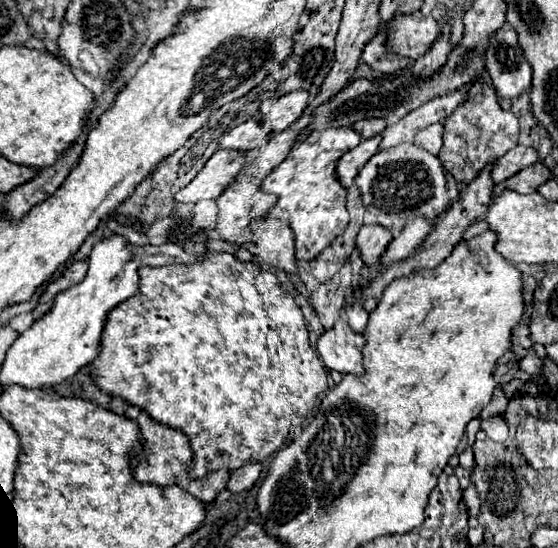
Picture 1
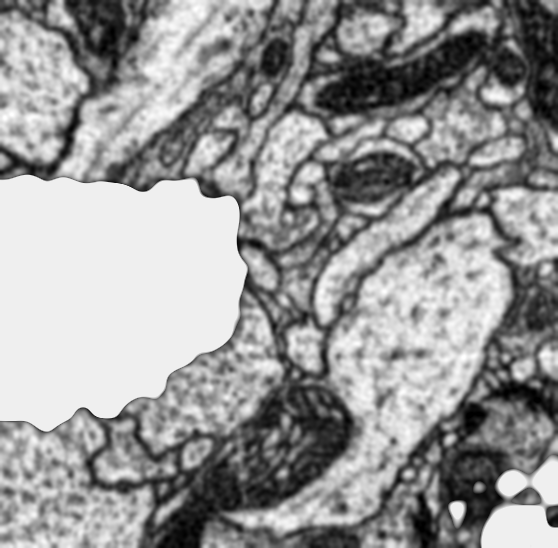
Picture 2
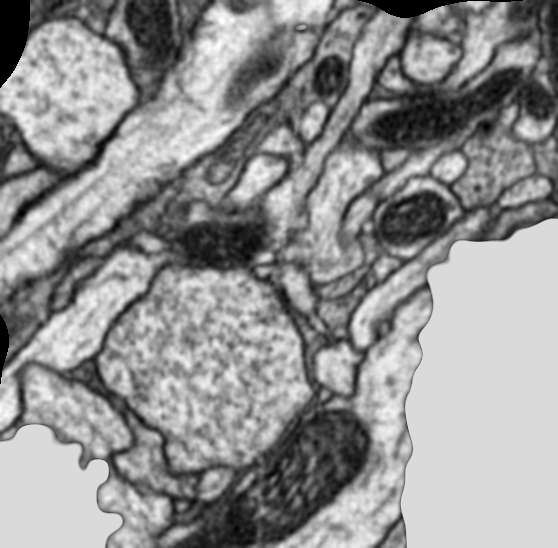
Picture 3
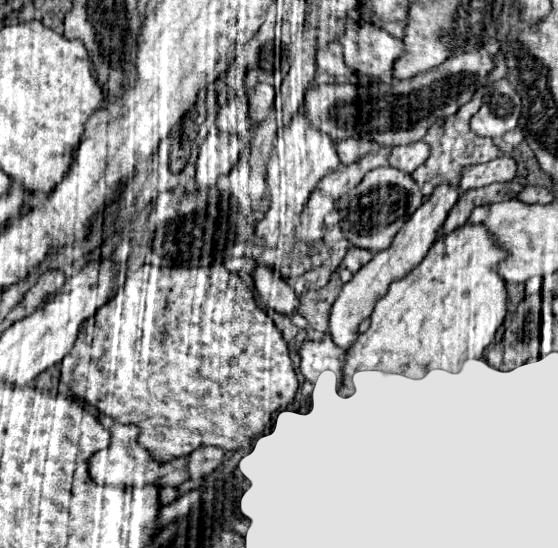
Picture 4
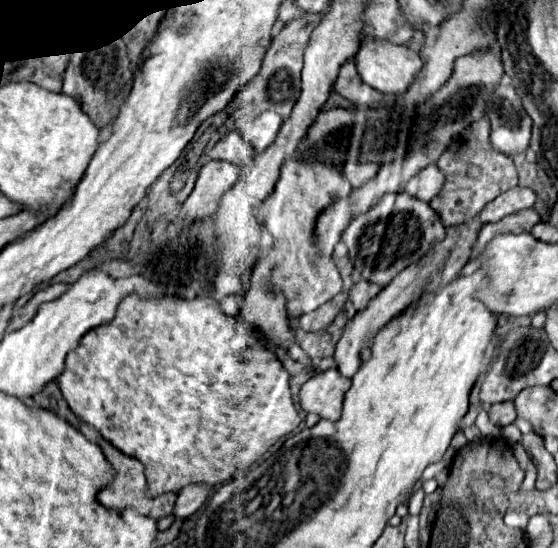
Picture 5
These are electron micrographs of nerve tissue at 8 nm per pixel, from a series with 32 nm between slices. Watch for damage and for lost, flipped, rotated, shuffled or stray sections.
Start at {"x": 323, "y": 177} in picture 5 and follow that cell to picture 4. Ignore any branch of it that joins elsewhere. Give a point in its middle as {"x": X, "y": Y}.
{"x": 304, "y": 154}

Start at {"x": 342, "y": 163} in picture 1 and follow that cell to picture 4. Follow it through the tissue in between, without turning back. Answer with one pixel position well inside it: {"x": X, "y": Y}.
{"x": 312, "y": 225}

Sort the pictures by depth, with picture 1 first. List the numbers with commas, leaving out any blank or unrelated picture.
1, 5, 3, 2, 4

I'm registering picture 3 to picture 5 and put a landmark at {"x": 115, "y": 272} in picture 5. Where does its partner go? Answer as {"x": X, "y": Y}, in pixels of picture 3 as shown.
{"x": 147, "y": 246}

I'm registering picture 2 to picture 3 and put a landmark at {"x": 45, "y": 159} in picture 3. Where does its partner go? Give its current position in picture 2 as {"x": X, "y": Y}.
{"x": 21, "y": 153}

